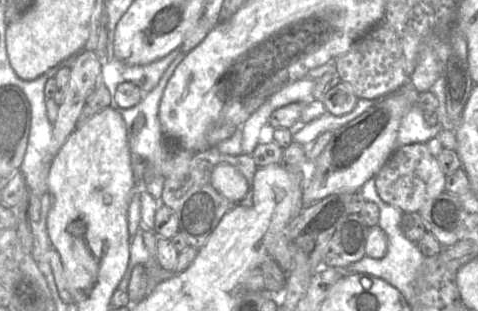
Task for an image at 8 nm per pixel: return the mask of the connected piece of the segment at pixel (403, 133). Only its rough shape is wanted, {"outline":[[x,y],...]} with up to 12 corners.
{"outline":[[411,107],[398,129],[399,146],[426,143],[442,124],[430,125],[422,110]]}

